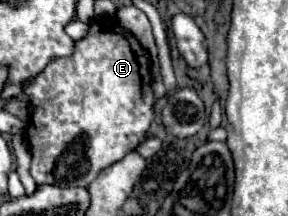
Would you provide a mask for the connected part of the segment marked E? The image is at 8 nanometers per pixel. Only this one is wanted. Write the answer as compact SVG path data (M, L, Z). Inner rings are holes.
M96 18L90 22L88 36L76 42L72 56L56 58L36 76L30 86L24 88L30 96L30 104L34 106L24 138L32 154L30 174L38 186L88 186L104 168L122 160L144 140L154 118L148 62L146 50L132 36L132 32L122 28L116 20Z

